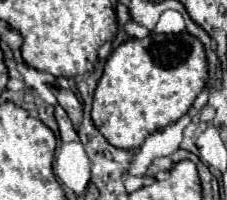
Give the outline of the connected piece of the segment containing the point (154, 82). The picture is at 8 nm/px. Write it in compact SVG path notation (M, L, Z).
M180 32L180 34L150 34L146 38L132 38L122 42L106 60L104 74L94 92L92 120L112 146L132 150L138 148L148 134L168 124L174 124L178 118L182 118L190 110L196 96L204 90L206 82L208 82L206 52L196 36Z

